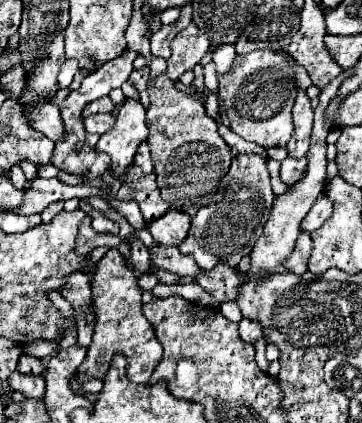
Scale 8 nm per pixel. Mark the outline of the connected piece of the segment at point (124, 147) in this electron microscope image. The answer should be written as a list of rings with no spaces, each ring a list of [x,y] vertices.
[[[126,99],[118,111],[114,127],[100,137],[96,143],[98,153],[106,153],[110,157],[108,169],[114,177],[124,177],[128,165],[132,165],[136,149],[148,137],[148,127],[144,123],[146,109],[140,101]]]

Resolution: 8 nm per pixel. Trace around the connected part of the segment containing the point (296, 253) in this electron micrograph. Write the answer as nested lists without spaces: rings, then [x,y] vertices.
[[[302,233],[296,241],[294,251],[290,253],[290,257],[282,263],[290,273],[302,275],[308,271],[308,259],[310,259],[310,251],[312,251],[312,239],[310,233]]]

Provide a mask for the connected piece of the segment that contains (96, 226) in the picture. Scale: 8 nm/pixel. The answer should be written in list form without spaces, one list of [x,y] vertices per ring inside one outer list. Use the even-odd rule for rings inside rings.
[[[100,215],[100,217],[96,217],[92,221],[92,229],[96,233],[118,233],[118,223],[108,219],[108,217],[104,217],[104,215]]]

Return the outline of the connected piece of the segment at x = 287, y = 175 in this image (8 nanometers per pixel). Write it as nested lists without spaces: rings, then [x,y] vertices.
[[[286,157],[282,161],[282,167],[280,167],[280,179],[286,183],[286,185],[294,185],[306,171],[306,159],[292,159],[292,157]]]

